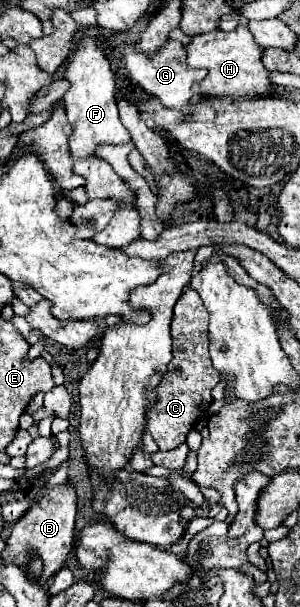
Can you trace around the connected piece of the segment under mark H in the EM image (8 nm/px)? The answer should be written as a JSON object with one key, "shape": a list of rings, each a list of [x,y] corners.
{"shape":[[[241,17],[235,31],[207,31],[203,35],[193,35],[191,43],[185,45],[187,65],[195,69],[207,69],[207,77],[195,83],[195,95],[199,97],[229,97],[229,99],[255,99],[273,93],[267,69],[261,63],[259,45],[253,41],[247,29],[247,19]]]}

